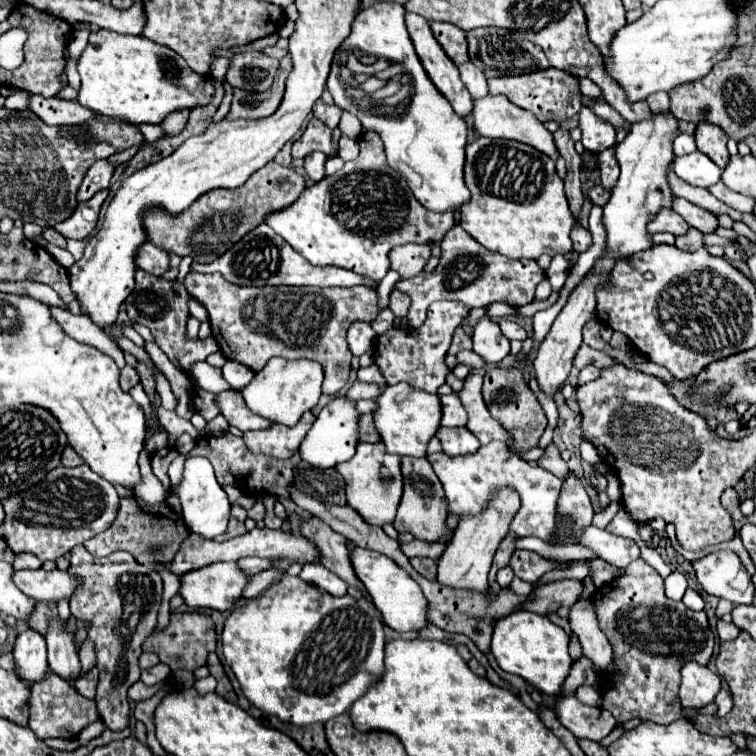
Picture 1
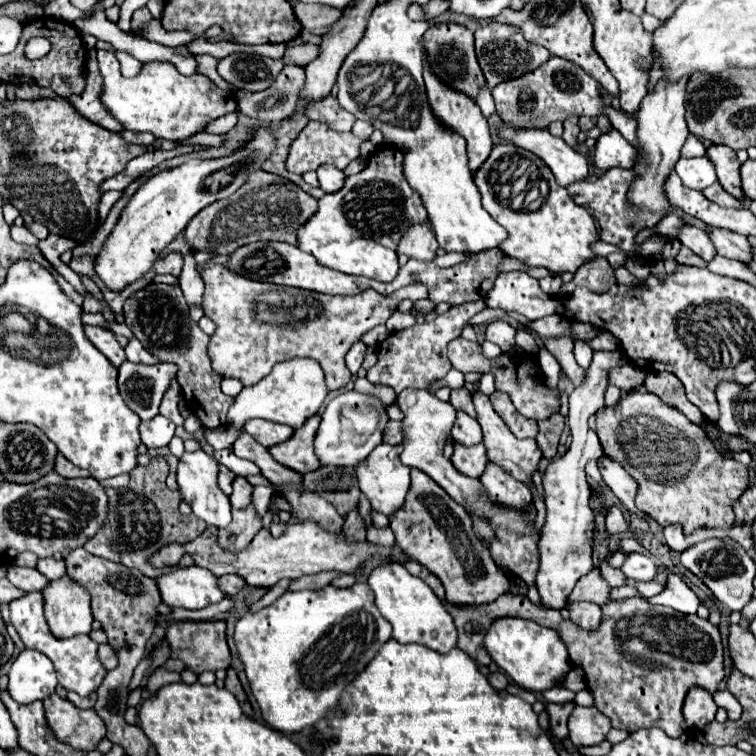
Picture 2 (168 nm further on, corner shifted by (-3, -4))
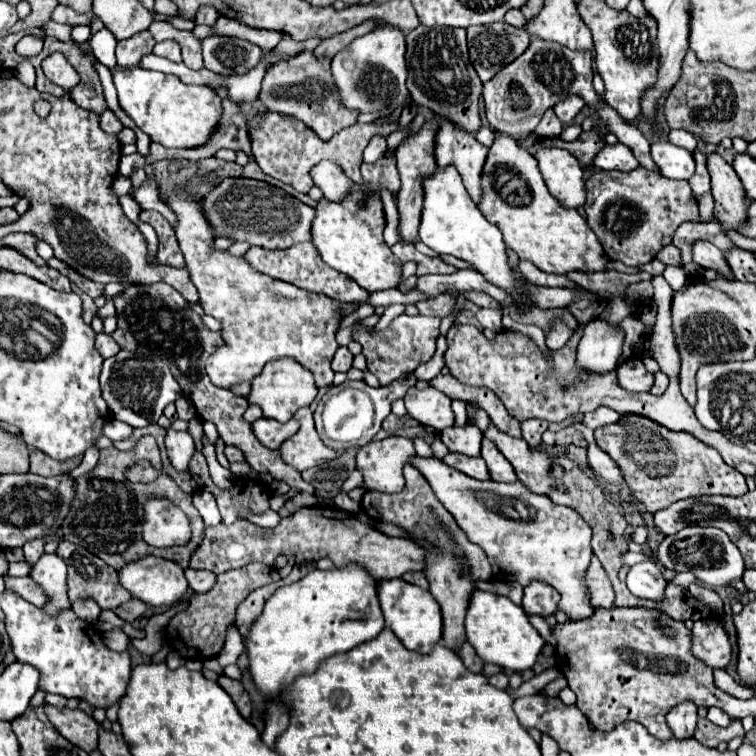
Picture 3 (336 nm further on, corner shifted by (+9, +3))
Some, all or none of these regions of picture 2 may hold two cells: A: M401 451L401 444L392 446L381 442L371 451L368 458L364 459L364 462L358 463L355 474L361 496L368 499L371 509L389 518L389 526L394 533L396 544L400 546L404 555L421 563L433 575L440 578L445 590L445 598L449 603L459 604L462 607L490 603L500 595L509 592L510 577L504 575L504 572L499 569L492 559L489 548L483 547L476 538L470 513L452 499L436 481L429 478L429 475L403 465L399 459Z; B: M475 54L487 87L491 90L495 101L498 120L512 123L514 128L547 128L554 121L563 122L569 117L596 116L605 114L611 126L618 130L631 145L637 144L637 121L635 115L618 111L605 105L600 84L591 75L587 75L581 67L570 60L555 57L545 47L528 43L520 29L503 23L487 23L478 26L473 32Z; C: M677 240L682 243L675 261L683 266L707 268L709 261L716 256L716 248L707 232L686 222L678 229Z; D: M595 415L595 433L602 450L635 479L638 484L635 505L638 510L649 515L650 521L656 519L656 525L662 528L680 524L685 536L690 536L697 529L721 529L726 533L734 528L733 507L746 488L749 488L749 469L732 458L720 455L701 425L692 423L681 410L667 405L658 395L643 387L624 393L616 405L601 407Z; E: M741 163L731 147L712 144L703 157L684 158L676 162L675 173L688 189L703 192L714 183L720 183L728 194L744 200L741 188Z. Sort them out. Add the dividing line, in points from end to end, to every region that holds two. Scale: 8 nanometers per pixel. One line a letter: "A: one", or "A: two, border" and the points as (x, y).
A: two, border (412, 469), (409, 472), (410, 483), (404, 497), (404, 502), (388, 517)
B: two, border (551, 55), (534, 69), (510, 80), (504, 80), (490, 89)
C: two, border (682, 246), (687, 246), (708, 262)
D: one
E: two, border (706, 155), (713, 164), (717, 181)

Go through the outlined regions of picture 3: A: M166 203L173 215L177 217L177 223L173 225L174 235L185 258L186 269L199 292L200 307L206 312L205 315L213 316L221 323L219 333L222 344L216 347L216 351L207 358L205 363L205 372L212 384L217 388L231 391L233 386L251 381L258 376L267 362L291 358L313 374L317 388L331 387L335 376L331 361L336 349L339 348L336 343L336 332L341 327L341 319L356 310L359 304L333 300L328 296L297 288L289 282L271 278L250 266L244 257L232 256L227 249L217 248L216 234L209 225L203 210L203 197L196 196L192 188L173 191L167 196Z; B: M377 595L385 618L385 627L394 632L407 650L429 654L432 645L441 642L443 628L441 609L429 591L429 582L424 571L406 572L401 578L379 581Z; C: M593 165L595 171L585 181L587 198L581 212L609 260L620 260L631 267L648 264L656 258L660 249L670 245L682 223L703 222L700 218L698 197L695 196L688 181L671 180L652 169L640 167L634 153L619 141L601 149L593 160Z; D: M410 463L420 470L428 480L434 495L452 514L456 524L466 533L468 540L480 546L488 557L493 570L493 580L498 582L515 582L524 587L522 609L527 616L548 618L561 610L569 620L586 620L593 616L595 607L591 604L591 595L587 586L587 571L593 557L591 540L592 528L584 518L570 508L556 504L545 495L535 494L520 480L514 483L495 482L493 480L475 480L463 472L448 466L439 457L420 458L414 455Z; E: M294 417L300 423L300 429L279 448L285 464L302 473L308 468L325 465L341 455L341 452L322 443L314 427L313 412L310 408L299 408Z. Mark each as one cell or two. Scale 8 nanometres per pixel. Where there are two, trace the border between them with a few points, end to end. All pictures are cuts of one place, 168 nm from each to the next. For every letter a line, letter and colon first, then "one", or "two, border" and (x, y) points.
A: one
B: two, border (400, 578), (403, 578), (408, 583), (428, 589)
C: two, border (639, 167), (627, 172), (595, 169)
D: two, border (524, 587), (533, 580), (548, 583), (559, 595), (557, 602), (559, 609)
E: one

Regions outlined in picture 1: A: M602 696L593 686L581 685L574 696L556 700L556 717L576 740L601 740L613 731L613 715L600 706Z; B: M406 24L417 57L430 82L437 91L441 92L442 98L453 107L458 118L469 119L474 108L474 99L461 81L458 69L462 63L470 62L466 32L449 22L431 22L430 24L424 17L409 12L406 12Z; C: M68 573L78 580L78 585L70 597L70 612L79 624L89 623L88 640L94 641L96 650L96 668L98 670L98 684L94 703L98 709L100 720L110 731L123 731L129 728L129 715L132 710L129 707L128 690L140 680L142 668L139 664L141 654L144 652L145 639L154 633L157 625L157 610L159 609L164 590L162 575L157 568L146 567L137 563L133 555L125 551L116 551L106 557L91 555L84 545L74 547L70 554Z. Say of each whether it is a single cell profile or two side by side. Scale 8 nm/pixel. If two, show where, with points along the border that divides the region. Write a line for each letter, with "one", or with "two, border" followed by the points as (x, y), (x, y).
A: two, border (574, 697), (585, 704), (599, 706)
B: two, border (430, 24), (429, 28), (436, 42), (457, 66)
C: one

